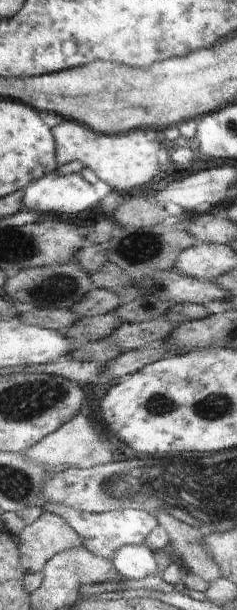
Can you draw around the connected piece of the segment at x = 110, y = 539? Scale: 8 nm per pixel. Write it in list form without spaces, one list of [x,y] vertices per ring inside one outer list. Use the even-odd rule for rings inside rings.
[[[46,502],[42,505],[42,509],[46,512],[52,512],[57,516],[62,516],[73,526],[76,533],[81,535],[83,545],[91,554],[110,561],[112,561],[113,556],[122,546],[144,545],[150,533],[158,526],[156,516],[152,515],[150,512],[132,508],[91,514],[88,512],[81,512],[80,510],[68,506]]]

